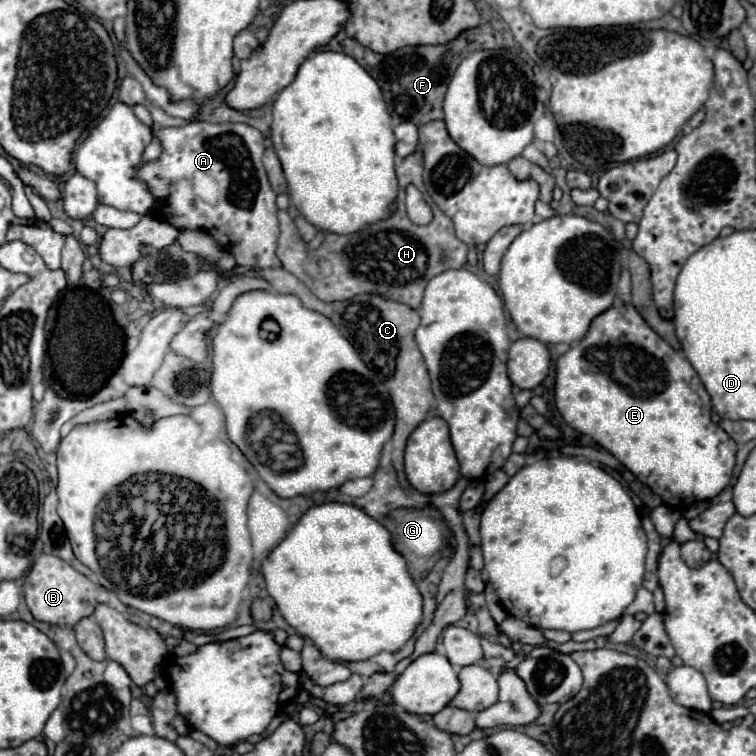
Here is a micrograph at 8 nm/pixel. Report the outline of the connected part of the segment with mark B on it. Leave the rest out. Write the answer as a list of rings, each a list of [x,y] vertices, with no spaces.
[[[41,554],[33,562],[31,570],[25,576],[23,592],[33,618],[47,624],[57,624],[57,626],[75,626],[81,618],[91,616],[97,604],[107,604],[109,600],[109,592],[105,588],[97,588],[81,572],[77,572],[67,562],[51,554]]]

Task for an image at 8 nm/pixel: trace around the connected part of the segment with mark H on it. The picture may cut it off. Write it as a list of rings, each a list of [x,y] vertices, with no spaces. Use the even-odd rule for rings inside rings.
[[[413,152],[407,158],[401,158],[397,162],[397,178],[399,178],[399,200],[397,210],[391,218],[371,224],[369,228],[339,236],[339,234],[325,234],[321,248],[307,252],[305,242],[297,234],[295,222],[287,214],[287,210],[279,210],[279,242],[277,242],[277,258],[281,260],[281,266],[295,274],[319,300],[323,302],[341,302],[351,300],[357,294],[379,294],[387,300],[403,302],[413,310],[419,310],[423,290],[427,282],[451,268],[463,268],[467,264],[467,252],[469,246],[455,238],[453,222],[447,218],[435,202],[429,198],[425,186],[423,186],[423,156],[421,152]],[[407,184],[415,184],[425,200],[433,208],[433,220],[427,226],[417,226],[407,218],[405,212],[405,188]]]

